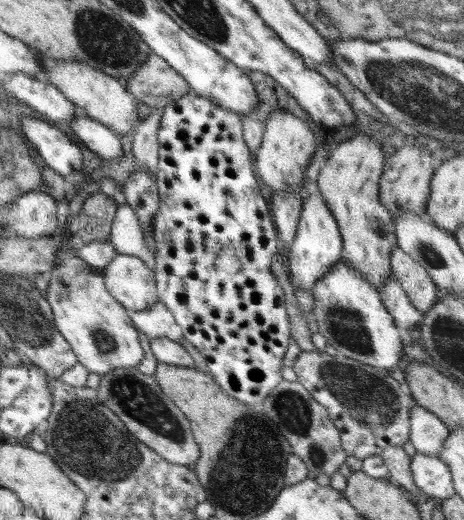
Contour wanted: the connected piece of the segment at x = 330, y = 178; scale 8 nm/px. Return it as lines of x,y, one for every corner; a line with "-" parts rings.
363,131
340,142
325,160
316,180
315,189
323,196
332,210
343,240
341,261
355,268
379,291
391,275
391,254
398,246
395,222
379,199
379,180
385,156
377,138
364,135

